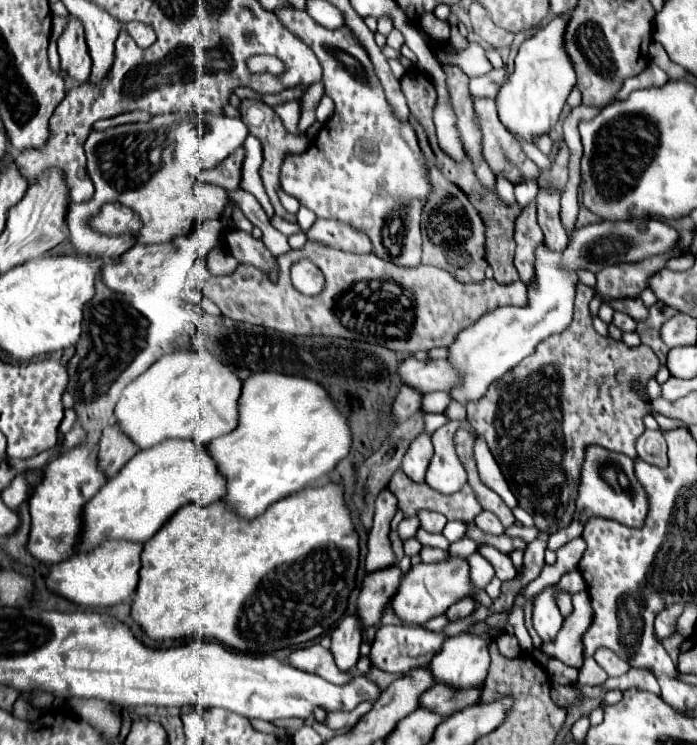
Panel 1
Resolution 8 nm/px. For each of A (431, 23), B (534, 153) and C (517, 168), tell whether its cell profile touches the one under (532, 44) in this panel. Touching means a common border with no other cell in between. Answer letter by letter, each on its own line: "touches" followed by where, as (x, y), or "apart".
A: apart
B: touches (526, 142)
C: touches (502, 124)

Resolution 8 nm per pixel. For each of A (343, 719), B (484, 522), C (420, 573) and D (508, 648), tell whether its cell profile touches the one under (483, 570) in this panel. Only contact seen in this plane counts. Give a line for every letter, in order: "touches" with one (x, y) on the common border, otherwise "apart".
A: apart
B: apart
C: touches (469, 577)
D: apart

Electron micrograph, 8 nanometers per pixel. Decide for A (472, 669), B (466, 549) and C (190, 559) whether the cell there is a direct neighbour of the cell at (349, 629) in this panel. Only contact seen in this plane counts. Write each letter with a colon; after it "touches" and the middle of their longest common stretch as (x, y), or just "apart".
A: apart
B: apart
C: touches (336, 622)

